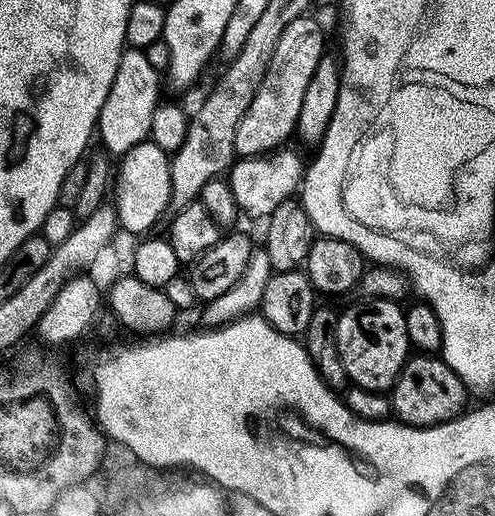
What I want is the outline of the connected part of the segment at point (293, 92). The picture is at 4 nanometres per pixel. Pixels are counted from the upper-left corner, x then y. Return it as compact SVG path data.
M310 18L292 21L292 25L280 33L280 41L276 41L276 53L272 53L272 61L268 65L268 73L264 73L264 81L260 81L256 97L252 105L248 105L248 113L244 113L236 129L234 149L239 156L269 155L271 151L279 150L289 140L286 139L289 135L295 134L300 117L300 101L304 101L308 81L312 81L312 73L327 50L326 35L321 25Z

